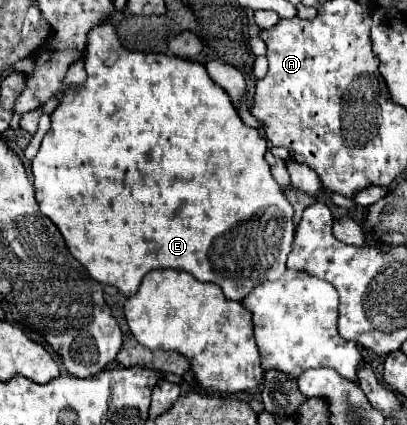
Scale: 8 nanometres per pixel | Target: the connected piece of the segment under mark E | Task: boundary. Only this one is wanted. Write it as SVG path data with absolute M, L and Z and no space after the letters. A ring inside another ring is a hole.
M107 22L90 30L86 48L88 78L82 86L66 92L58 108L50 114L50 130L44 134L40 150L32 160L34 190L40 212L58 226L70 254L90 272L90 276L100 284L116 286L124 296L134 296L144 274L148 274L150 270L174 268L190 272L200 282L212 282L220 286L228 300L242 300L242 296L250 294L250 288L256 288L258 284L268 280L278 280L278 276L282 276L282 272L286 270L286 258L292 252L294 212L284 196L284 190L272 178L268 162L264 160L266 138L240 120L226 92L210 80L206 68L200 62L168 54L130 52L118 42L115 29L111 22Z

